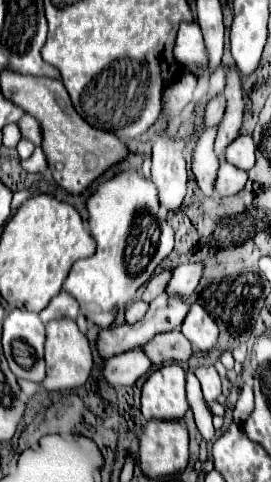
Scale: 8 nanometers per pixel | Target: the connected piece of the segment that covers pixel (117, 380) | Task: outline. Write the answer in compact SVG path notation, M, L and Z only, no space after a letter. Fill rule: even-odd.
M134 348L108 358L104 366L104 376L112 386L132 386L150 368L152 362L146 356L144 348Z

